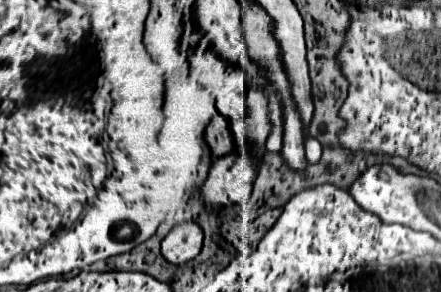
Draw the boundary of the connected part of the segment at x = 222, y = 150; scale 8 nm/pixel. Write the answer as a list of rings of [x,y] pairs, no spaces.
[[[212,110],[212,118],[206,126],[206,142],[208,142],[214,158],[228,154],[236,148],[234,134],[232,134],[232,128],[228,124],[228,118],[224,118],[218,110]]]

